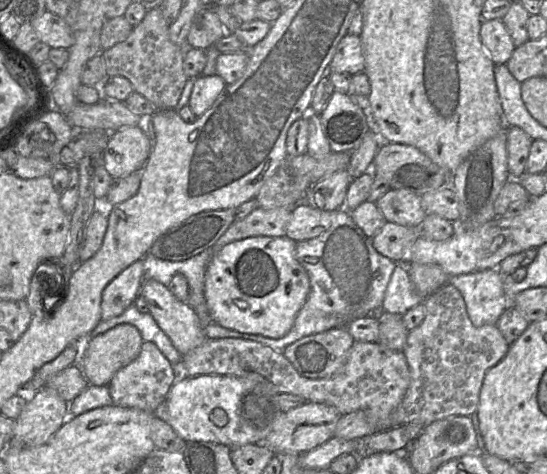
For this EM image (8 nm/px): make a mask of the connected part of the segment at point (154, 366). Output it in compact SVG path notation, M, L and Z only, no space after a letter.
M144 341L138 357L119 369L107 385L113 404L154 413L177 381L178 370L180 364L174 366L154 342Z

